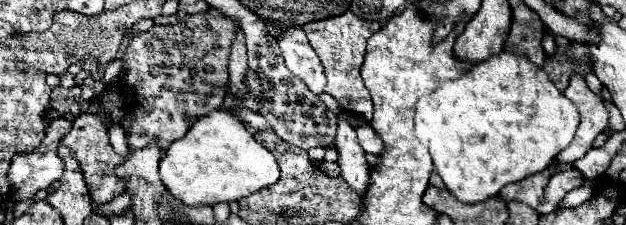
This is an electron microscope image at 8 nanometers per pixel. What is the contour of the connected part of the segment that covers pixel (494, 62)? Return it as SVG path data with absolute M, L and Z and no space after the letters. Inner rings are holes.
M500 52L482 64L472 66L464 76L442 82L434 94L416 104L416 136L430 150L434 170L452 196L464 204L486 202L512 182L546 170L556 154L564 150L578 128L578 108L548 80L542 68L510 52Z

